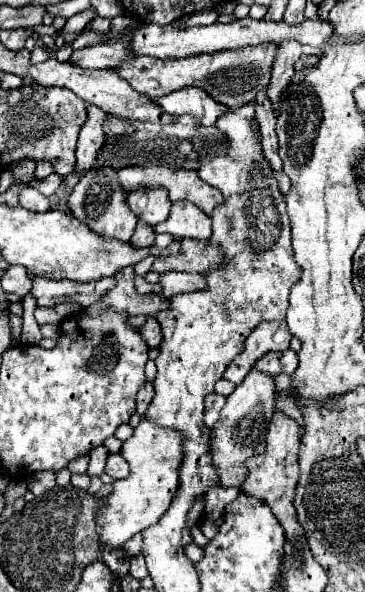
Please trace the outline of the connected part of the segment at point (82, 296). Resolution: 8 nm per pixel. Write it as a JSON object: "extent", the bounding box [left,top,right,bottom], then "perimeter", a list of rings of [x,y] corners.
{"extent":[31,278,115,308],"perimeter":[[[33,278],[31,294],[37,298],[39,306],[53,308],[65,302],[77,302],[83,308],[95,304],[103,294],[107,294],[115,286],[115,278],[99,278],[91,282],[77,282],[77,280],[47,280],[47,278]]]}

